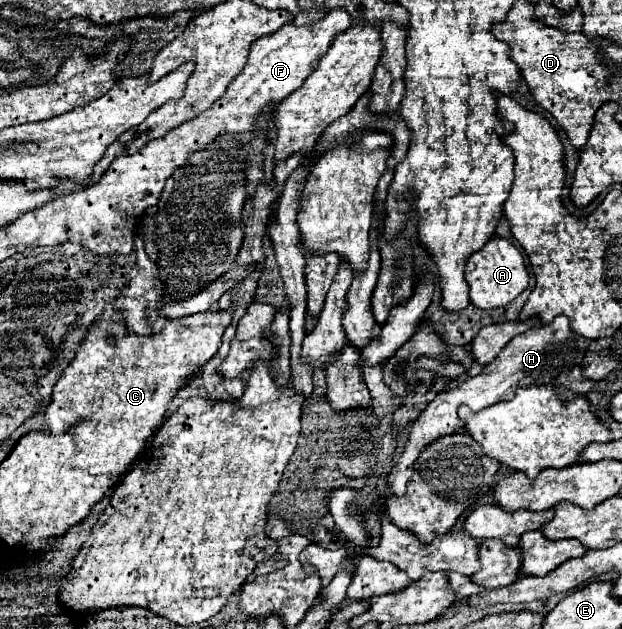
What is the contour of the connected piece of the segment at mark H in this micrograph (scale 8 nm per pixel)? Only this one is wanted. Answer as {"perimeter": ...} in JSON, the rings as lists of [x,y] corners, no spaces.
{"perimeter":[[[556,316],[556,320],[548,326],[538,326],[538,328],[530,328],[524,334],[516,336],[516,340],[512,340],[508,344],[508,348],[504,348],[496,360],[488,366],[484,366],[484,370],[476,376],[470,376],[468,380],[462,380],[454,386],[444,388],[428,406],[426,410],[416,418],[412,432],[408,436],[404,454],[400,456],[396,468],[388,474],[388,486],[392,490],[392,494],[402,496],[406,492],[406,482],[410,480],[412,474],[412,466],[420,454],[420,450],[434,442],[436,438],[444,436],[444,434],[454,434],[460,432],[464,428],[462,420],[456,414],[456,408],[460,404],[470,406],[474,412],[492,406],[496,402],[502,400],[512,400],[514,392],[518,386],[530,386],[530,384],[552,384],[562,372],[572,370],[574,366],[580,366],[586,352],[588,352],[588,342],[586,338],[574,334],[570,330],[570,322],[566,316]]]}

